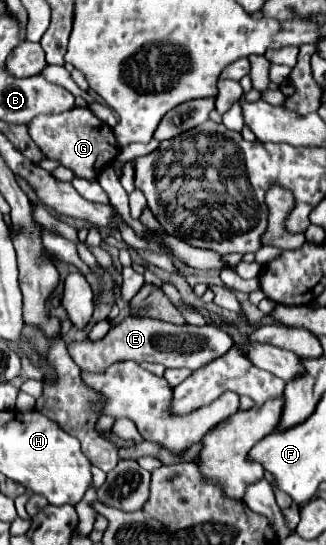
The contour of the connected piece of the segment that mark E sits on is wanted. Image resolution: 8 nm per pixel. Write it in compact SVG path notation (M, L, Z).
M125 318L99 342L75 342L69 346L71 358L83 370L103 370L111 362L135 360L135 362L157 362L165 368L201 368L207 362L223 356L233 346L233 338L213 324L191 326L191 324L169 324L155 318Z

